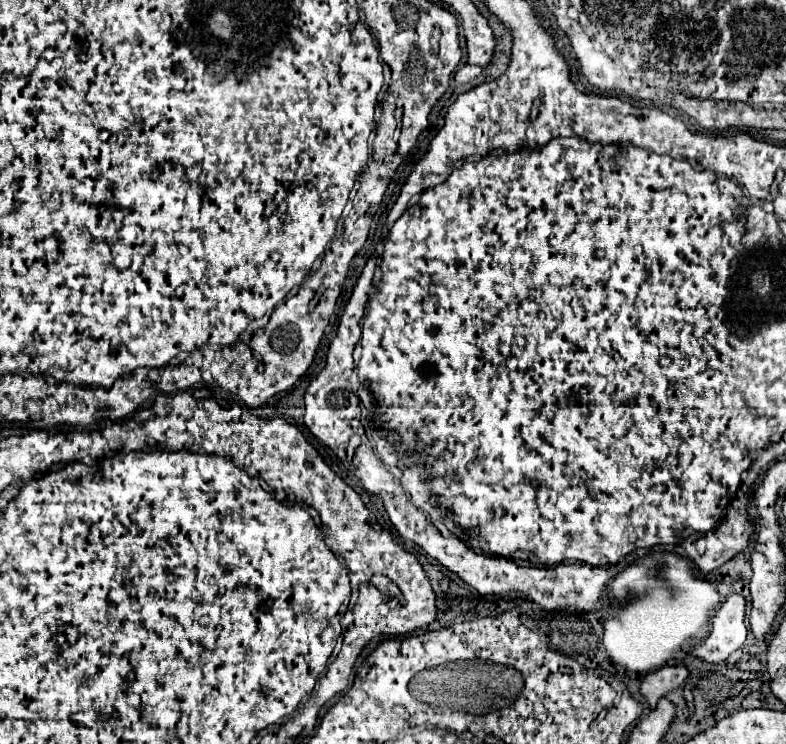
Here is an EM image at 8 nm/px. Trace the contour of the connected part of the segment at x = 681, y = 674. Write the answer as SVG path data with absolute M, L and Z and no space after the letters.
M677 664L677 666L663 666L655 672L649 672L643 682L641 682L641 694L647 698L649 706L653 708L659 698L663 698L669 690L679 688L685 678L687 678L687 668Z

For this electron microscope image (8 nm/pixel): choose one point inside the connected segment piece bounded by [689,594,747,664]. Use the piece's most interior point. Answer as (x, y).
(728, 632)

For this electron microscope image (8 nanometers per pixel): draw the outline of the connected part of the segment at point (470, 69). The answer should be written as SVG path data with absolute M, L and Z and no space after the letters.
M465 64L463 68L459 68L457 74L455 74L455 82L457 82L457 86L475 80L475 78L481 74L481 70L483 70L481 66L471 66L471 64Z

